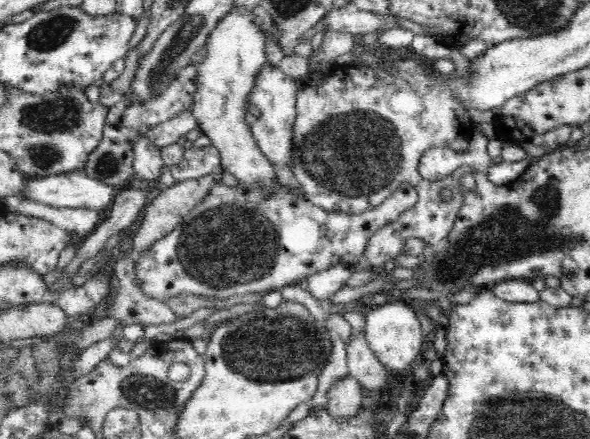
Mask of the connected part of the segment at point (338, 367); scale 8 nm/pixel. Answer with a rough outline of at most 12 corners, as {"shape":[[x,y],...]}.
{"shape":[[331,334],[331,356],[318,374],[312,410],[325,407],[327,390],[350,374],[345,342]]}

